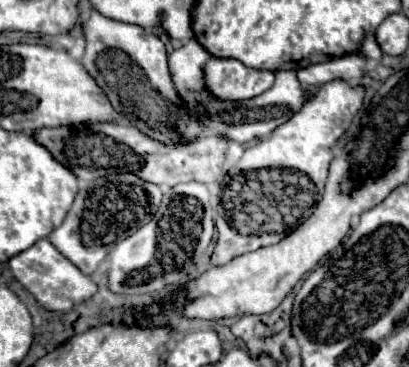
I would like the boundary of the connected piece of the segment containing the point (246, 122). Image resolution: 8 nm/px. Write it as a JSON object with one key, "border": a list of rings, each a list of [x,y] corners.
{"border":[[[189,40],[185,46],[169,54],[169,72],[175,84],[175,90],[179,98],[185,102],[189,114],[197,116],[197,122],[201,126],[209,130],[217,130],[229,142],[245,144],[245,142],[251,142],[253,138],[267,138],[277,126],[291,120],[291,116],[297,114],[303,108],[303,104],[309,100],[309,90],[297,80],[297,72],[277,72],[275,84],[267,92],[255,98],[221,100],[213,96],[205,84],[203,66],[209,58],[211,58],[209,52],[205,52],[205,48],[201,48],[197,40]]]}

